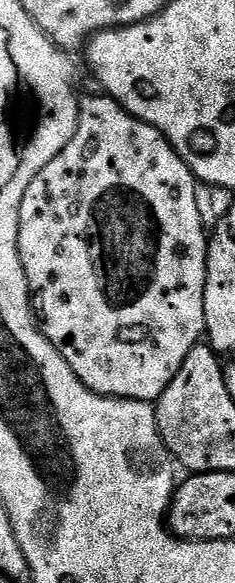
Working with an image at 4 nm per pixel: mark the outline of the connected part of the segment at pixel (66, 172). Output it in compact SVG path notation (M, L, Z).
M97 92L91 98L83 97L78 108L78 127L76 136L28 184L28 192L24 192L24 200L18 209L20 224L18 225L18 247L20 248L20 264L24 264L24 276L30 285L32 305L40 323L42 335L50 341L68 360L68 368L76 372L76 376L92 392L102 394L106 398L127 398L141 402L157 403L159 396L176 380L176 372L180 372L180 364L192 352L194 346L203 341L206 334L206 317L204 316L204 292L206 291L206 251L208 249L208 231L200 220L200 208L196 208L196 181L186 162L172 148L172 144L154 126L142 122L135 114L128 113L115 98Z

